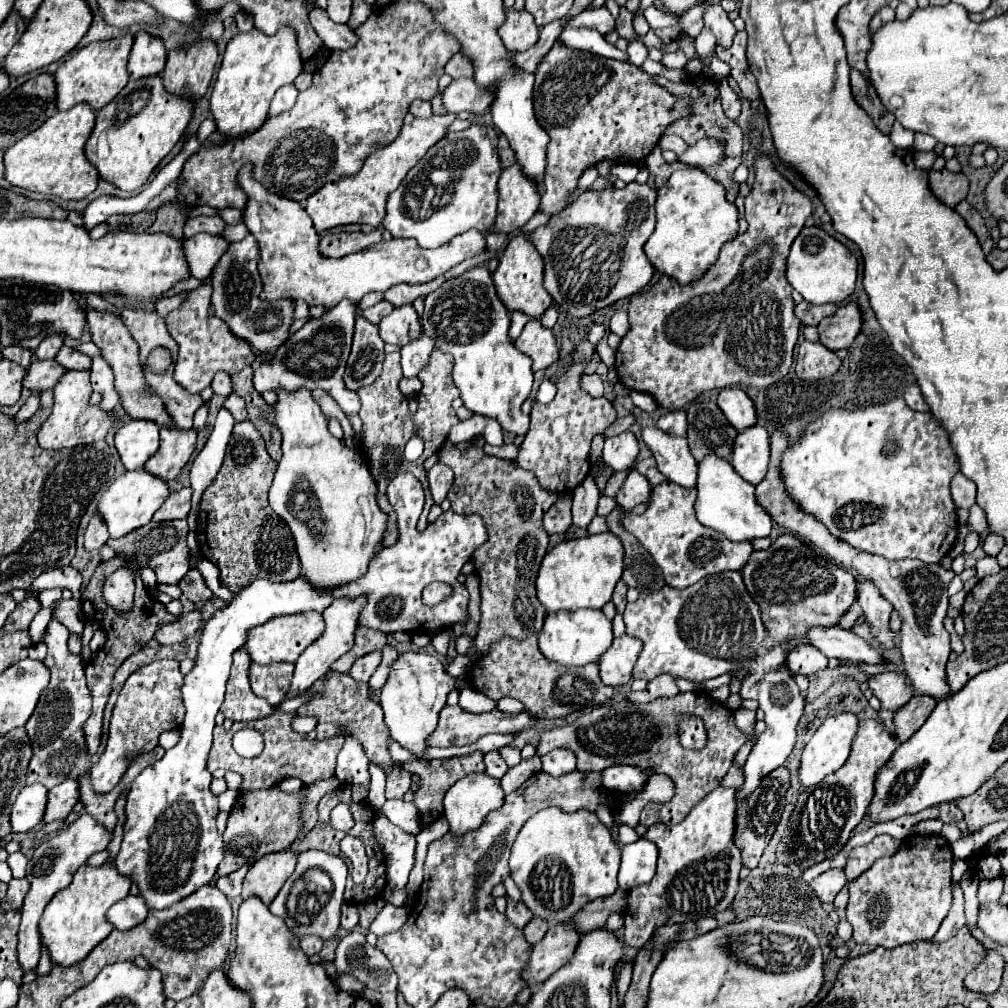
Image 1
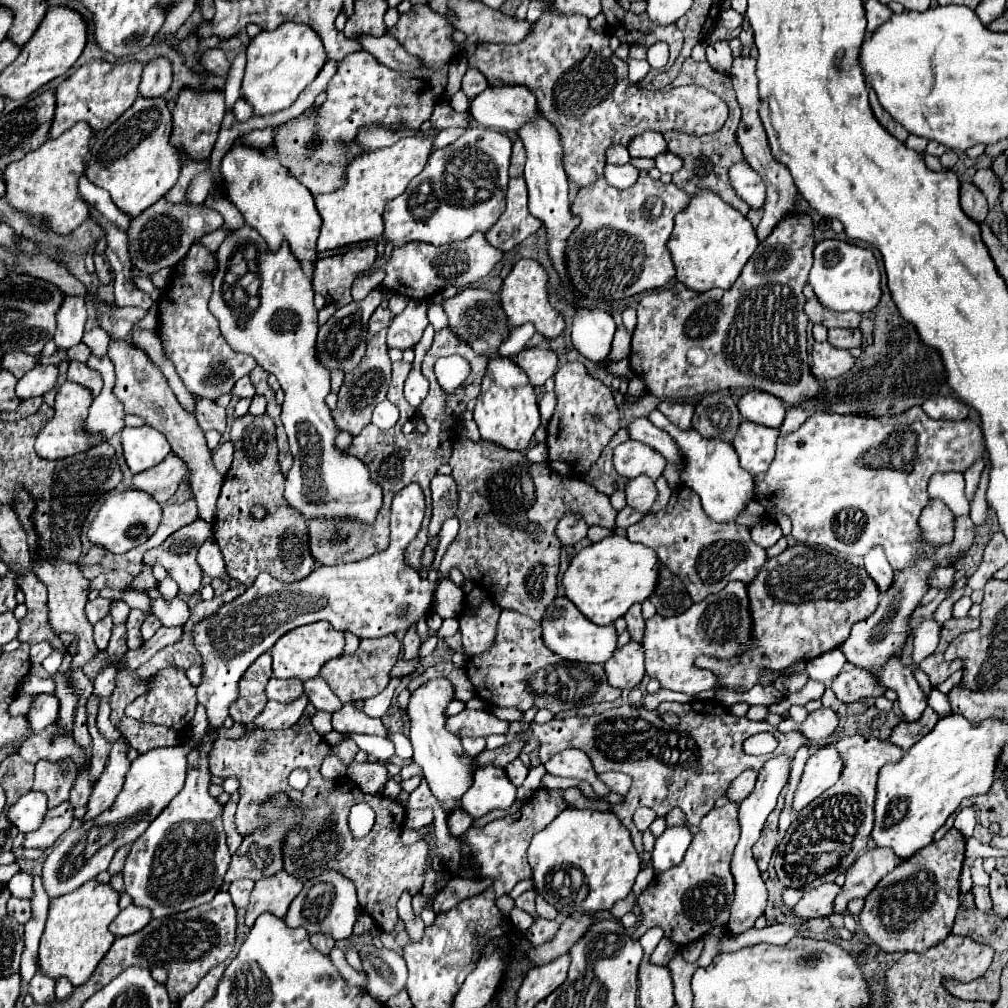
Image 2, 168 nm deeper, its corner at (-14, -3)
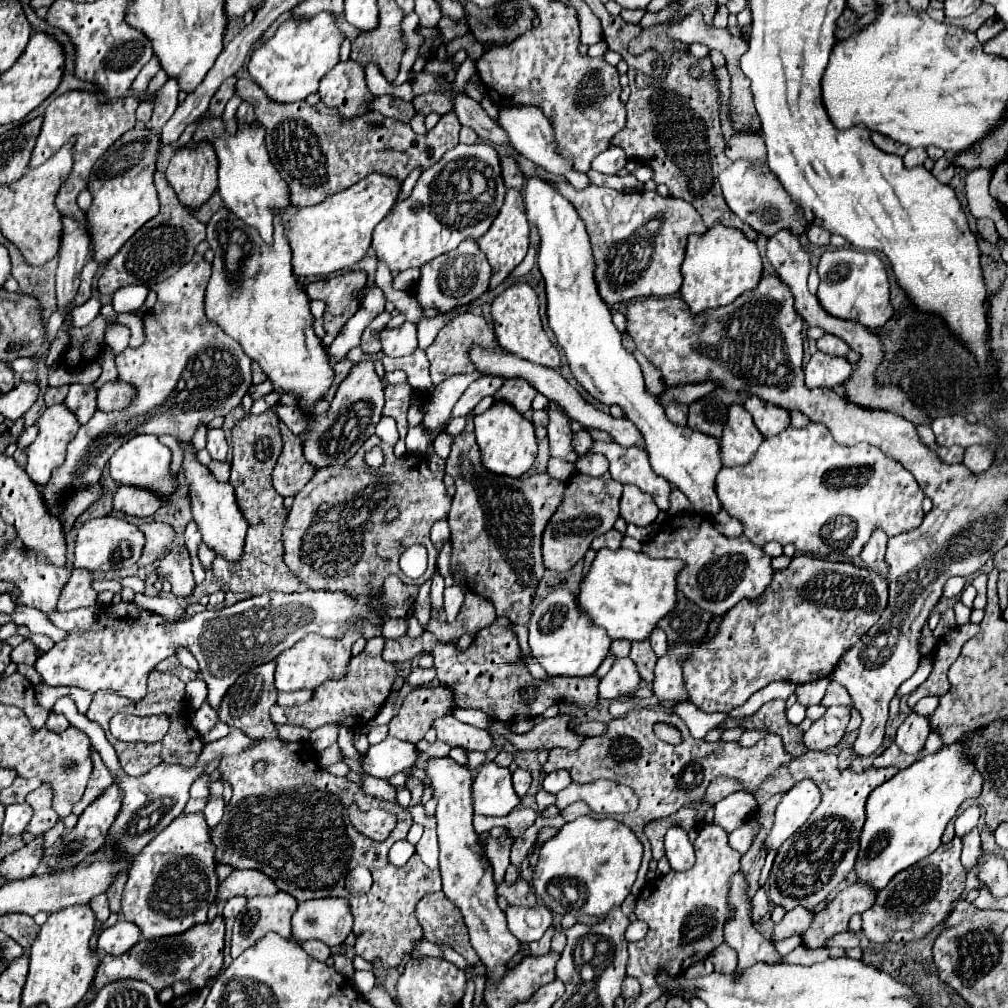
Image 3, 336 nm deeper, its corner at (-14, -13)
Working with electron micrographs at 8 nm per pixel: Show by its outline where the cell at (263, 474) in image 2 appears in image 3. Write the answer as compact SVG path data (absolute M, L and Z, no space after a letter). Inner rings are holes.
M268 409L262 415L248 415L238 421L232 429L232 477L230 485L236 491L236 501L250 523L242 559L230 563L228 559L216 557L212 563L214 577L232 593L258 595L262 591L284 591L294 593L304 587L302 579L298 579L284 563L284 547L282 547L282 531L286 527L288 509L284 507L284 497L274 491L272 485L272 469L282 451L282 437L278 431L278 415Z

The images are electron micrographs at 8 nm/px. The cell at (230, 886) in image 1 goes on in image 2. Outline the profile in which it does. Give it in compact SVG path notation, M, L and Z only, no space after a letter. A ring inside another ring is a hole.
M246 879L234 881L234 883L230 885L228 893L232 895L232 903L234 903L238 909L240 909L240 907L246 907L246 901L250 899L252 887L254 887L254 883L252 883L252 881L246 881Z

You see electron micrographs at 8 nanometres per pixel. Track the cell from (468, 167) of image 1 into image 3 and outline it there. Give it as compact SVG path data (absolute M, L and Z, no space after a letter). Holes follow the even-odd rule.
M460 143L454 149L446 151L446 155L442 155L442 159L434 163L434 167L428 167L420 175L412 193L378 223L378 227L374 229L372 247L378 259L390 267L390 271L422 267L434 257L456 249L464 239L478 241L496 219L498 209L504 203L504 193L506 187L496 149L488 143ZM470 169L476 169L480 173L486 173L490 169L486 187L476 193L470 185L476 201L454 201L454 173L466 173L470 177Z

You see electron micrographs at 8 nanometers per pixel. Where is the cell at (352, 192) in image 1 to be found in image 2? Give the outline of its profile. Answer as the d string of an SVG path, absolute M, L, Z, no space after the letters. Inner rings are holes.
M408 137L398 141L392 147L376 149L370 153L364 153L362 157L356 157L344 171L346 183L336 189L334 193L324 193L314 197L316 209L322 217L322 231L316 243L318 253L332 251L344 245L372 241L382 237L382 209L388 201L396 199L406 185L412 181L414 175L418 175L430 155L432 139L420 139L420 137Z

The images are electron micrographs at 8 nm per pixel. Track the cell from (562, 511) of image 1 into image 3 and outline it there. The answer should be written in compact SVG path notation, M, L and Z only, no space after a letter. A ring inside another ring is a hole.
M576 473L566 483L564 501L558 507L558 511L552 515L548 527L542 535L542 555L544 555L546 569L566 571L566 569L574 567L588 551L592 539L614 527L614 521L618 519L618 513L620 513L620 509L618 509L620 495L622 495L622 485L618 481L614 481L608 473L604 473L600 477Z

